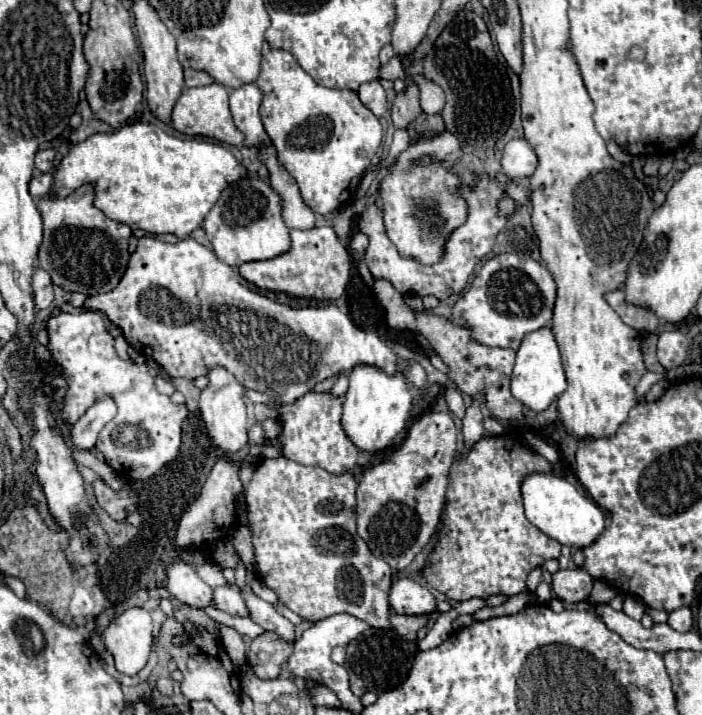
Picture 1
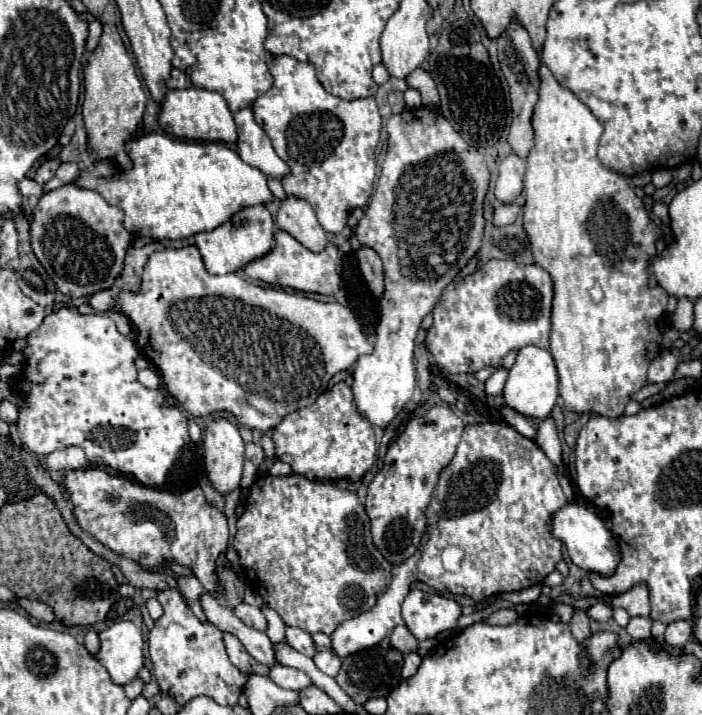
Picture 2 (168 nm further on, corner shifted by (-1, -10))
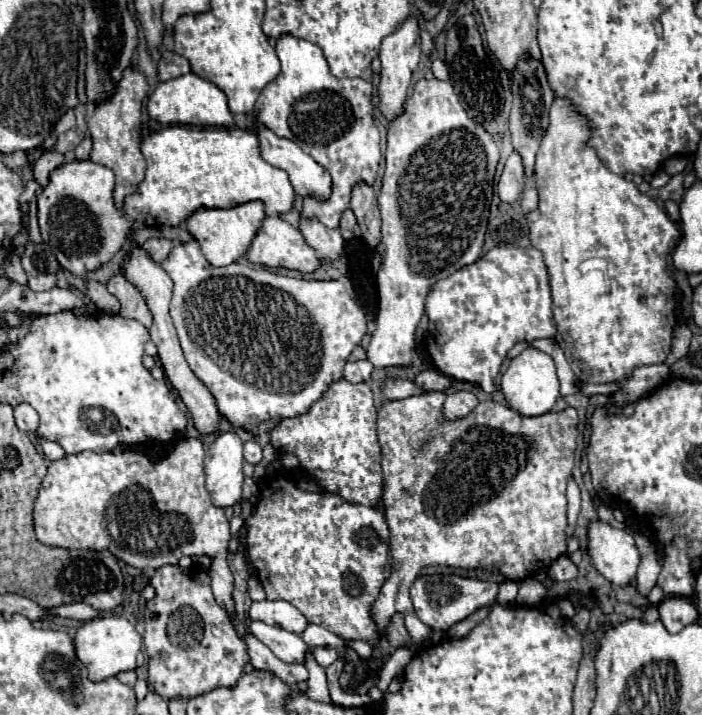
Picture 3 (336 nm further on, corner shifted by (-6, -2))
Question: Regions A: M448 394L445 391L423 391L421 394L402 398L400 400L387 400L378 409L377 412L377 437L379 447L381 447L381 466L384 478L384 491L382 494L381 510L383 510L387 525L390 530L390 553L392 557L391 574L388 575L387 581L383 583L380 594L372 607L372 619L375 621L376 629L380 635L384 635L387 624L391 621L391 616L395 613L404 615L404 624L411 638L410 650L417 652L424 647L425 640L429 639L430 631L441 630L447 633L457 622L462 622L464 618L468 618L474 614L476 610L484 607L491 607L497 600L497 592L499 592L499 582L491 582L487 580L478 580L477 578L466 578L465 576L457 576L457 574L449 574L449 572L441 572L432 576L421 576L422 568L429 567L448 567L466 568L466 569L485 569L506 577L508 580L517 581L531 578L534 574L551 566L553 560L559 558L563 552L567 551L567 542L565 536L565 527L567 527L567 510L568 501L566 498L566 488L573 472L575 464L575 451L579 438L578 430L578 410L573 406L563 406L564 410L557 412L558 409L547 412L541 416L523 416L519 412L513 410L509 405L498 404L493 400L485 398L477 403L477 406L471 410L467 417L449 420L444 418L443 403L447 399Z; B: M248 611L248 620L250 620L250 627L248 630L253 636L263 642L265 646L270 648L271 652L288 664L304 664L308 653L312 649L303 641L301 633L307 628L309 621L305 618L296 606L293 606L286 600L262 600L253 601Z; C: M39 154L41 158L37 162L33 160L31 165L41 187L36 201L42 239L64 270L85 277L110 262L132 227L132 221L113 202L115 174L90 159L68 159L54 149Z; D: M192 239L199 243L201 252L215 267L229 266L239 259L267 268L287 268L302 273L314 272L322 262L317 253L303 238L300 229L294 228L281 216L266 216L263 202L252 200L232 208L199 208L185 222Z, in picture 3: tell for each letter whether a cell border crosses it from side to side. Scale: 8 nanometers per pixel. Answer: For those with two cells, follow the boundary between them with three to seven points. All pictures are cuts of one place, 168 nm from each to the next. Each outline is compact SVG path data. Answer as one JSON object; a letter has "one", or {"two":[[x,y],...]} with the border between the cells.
{"A":{"two":[[420,575],[410,585],[409,599],[412,603],[414,614],[430,630]]},"B":{"two":[[250,621],[259,620],[270,625],[278,625],[300,635]]},"C":{"two":[[67,159],[49,175],[47,183],[41,188]]},"D":{"two":[[266,216],[250,241],[244,258]]}}

